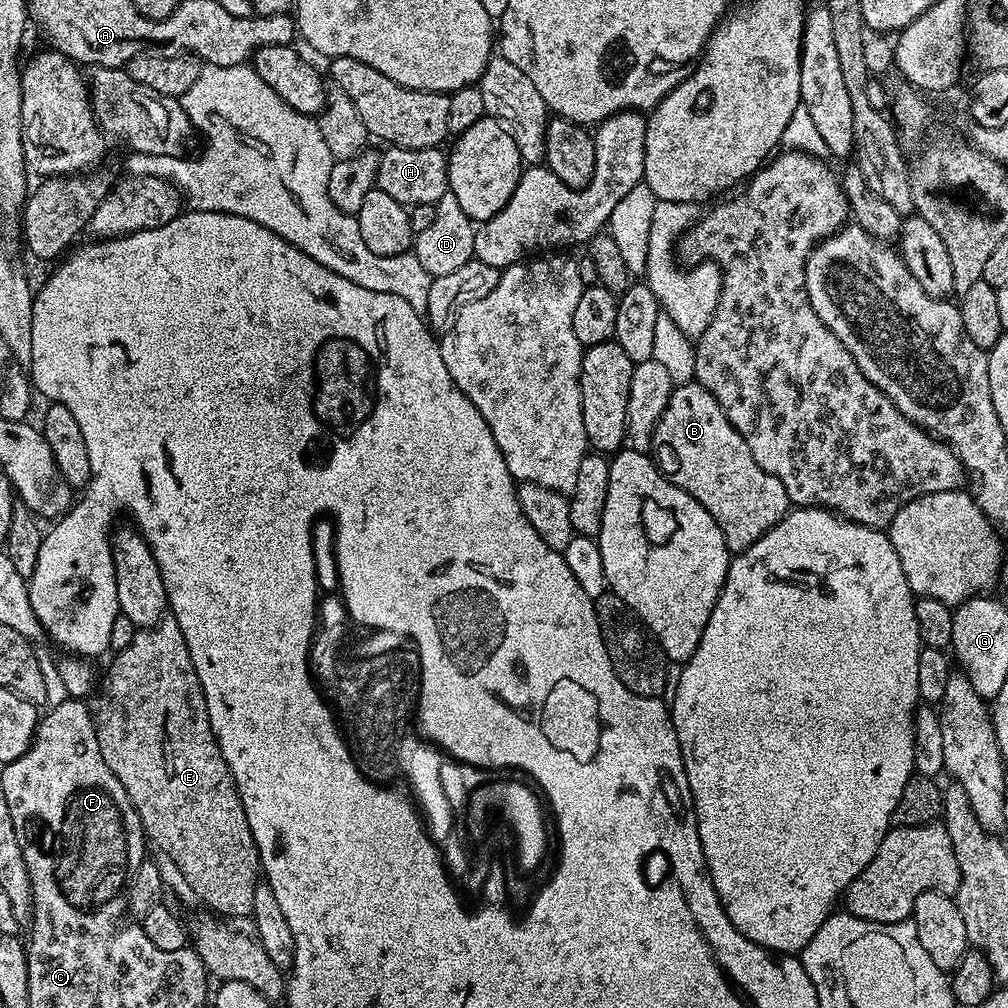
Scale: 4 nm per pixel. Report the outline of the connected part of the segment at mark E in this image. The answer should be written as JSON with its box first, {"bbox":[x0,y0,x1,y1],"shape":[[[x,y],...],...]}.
{"bbox":[94,614,262,918],"shape":[[[166,614],[154,627],[141,628],[136,631],[133,641],[112,657],[114,658],[112,665],[108,668],[108,677],[105,680],[103,677],[102,680],[104,701],[101,702],[100,709],[97,707],[94,712],[98,750],[102,750],[102,758],[106,758],[106,766],[110,766],[110,770],[114,770],[114,778],[118,778],[118,782],[122,782],[122,790],[126,790],[126,794],[142,822],[145,837],[170,854],[175,865],[182,870],[182,878],[186,878],[186,882],[190,882],[190,890],[194,890],[197,901],[205,909],[224,918],[232,918],[228,916],[251,917],[254,906],[254,890],[262,876],[260,851],[254,842],[254,834],[250,834],[250,822],[246,822],[246,810],[242,806],[242,798],[238,794],[234,778],[226,766],[226,758],[222,758],[222,750],[212,732],[206,698],[202,694],[202,686],[198,682],[194,662],[190,662],[190,650],[186,646],[186,638],[182,638],[182,630],[176,625],[174,617],[171,614]]]}

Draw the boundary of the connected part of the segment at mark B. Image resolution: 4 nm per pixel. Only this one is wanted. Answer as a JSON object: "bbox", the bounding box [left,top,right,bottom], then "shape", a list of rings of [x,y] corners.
{"bbox":[651,384,790,553],"shape":[[[701,384],[673,387],[670,402],[652,435],[651,455],[667,480],[706,506],[710,518],[722,530],[729,553],[746,551],[790,511],[786,486],[754,462],[754,454],[750,454],[742,434],[734,430],[714,394]]]}

